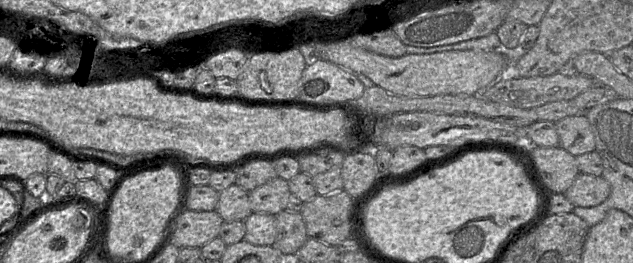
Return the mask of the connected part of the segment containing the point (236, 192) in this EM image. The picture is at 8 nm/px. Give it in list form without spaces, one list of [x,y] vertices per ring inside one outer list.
[[[233,184],[219,193],[216,211],[224,221],[245,221],[252,213],[249,192]]]

